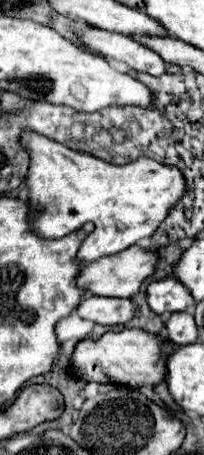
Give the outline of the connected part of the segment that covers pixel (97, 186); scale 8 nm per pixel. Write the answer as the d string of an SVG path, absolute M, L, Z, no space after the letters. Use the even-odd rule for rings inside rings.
M23 130L19 142L29 152L27 188L33 214L37 214L33 216L35 220L31 220L33 232L43 238L61 238L79 230L85 222L95 224L95 230L79 248L77 258L83 266L105 254L117 254L143 238L151 238L161 220L173 210L173 204L187 192L179 168L159 164L151 158L117 166L91 154L75 152L33 130Z

